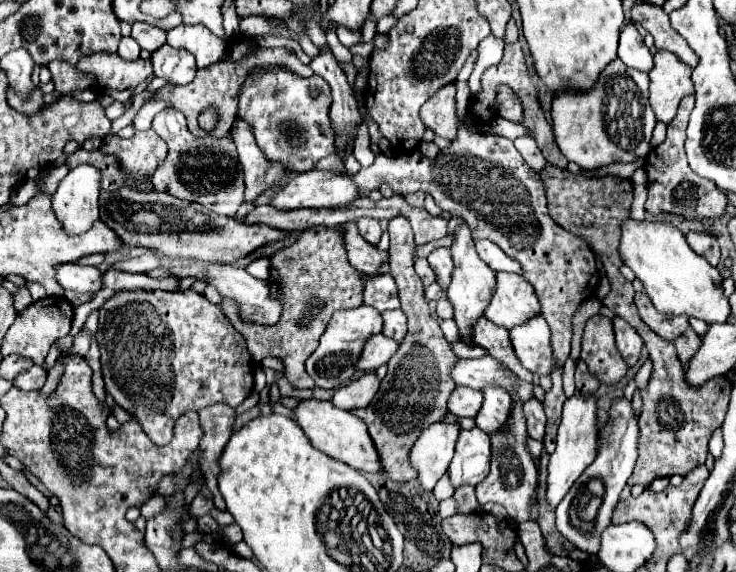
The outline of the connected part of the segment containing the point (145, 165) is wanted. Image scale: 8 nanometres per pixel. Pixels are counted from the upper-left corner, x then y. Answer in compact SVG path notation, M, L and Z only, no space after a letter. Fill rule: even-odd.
M154 129L136 131L136 135L130 139L108 135L104 137L100 151L118 159L122 175L132 179L134 189L144 193L154 191L152 175L166 159L166 143L154 133Z

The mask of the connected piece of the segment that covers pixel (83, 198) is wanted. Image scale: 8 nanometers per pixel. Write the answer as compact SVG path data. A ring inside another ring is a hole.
M78 165L76 169L70 169L70 173L60 181L58 191L52 195L52 209L58 215L58 221L66 233L70 235L86 233L90 225L94 225L94 221L100 221L98 193L100 193L100 173L92 165Z

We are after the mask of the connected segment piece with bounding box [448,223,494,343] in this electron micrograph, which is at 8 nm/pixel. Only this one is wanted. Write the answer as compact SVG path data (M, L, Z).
M460 223L454 227L452 231L452 257L454 257L454 263L456 263L456 269L452 273L452 283L450 283L450 289L448 289L448 299L454 307L454 319L458 323L458 329L460 329L460 335L462 335L462 341L470 343L470 333L472 333L472 325L476 323L476 319L484 313L490 297L492 297L492 291L494 291L494 271L478 257L476 249L474 249L474 239L470 237L470 227L466 223Z

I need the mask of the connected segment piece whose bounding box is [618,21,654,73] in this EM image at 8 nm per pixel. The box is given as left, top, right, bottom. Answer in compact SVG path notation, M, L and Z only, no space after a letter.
M630 21L622 33L620 33L620 47L618 47L618 57L632 69L638 71L650 71L652 69L652 53L648 51L646 45L642 45L642 35L638 33L636 25Z

